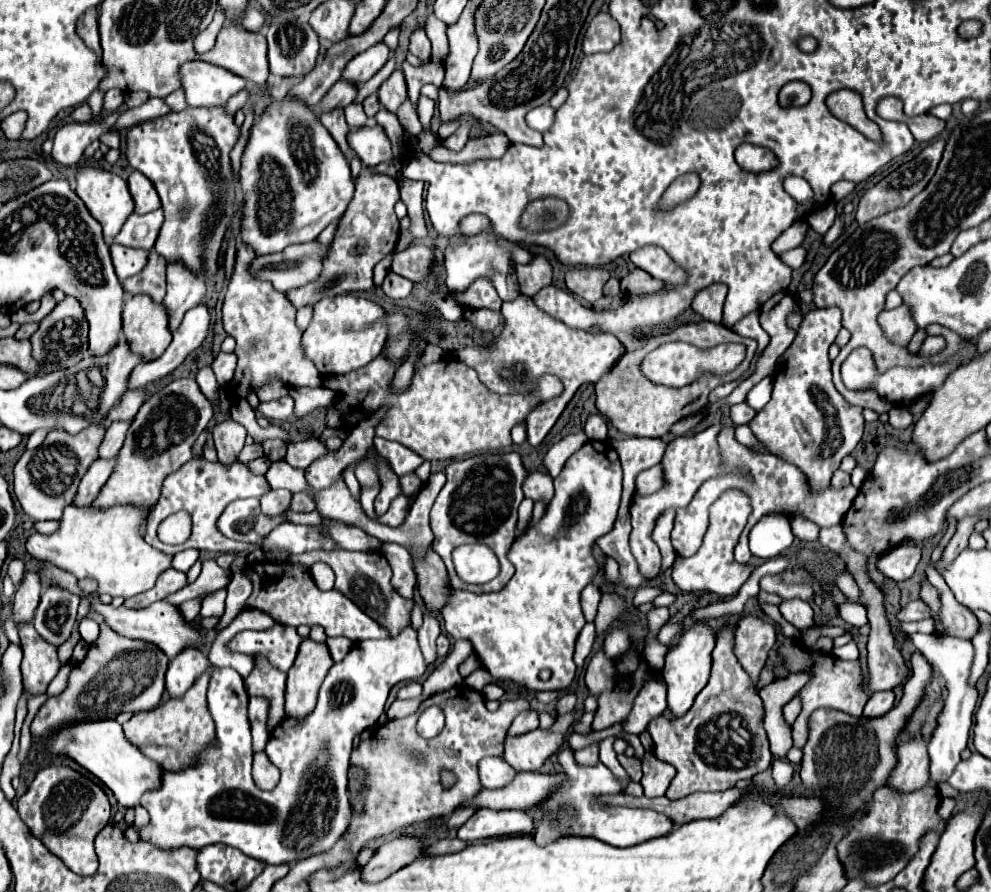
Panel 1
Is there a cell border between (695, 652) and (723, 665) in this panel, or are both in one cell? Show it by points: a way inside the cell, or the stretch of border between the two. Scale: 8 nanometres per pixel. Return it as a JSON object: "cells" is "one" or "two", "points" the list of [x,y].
{"cells":"two","points":[[675,718],[681,718],[688,713],[696,696],[708,683],[711,676],[712,652],[715,648],[716,639]]}

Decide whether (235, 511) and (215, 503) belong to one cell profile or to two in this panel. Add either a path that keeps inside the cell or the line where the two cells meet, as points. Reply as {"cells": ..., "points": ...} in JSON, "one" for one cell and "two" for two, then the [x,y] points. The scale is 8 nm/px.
{"cells":"two","points":[[260,499],[246,498],[230,502],[224,508],[223,514],[220,514],[217,527],[219,527],[219,531],[226,538],[244,543],[261,543]]}

